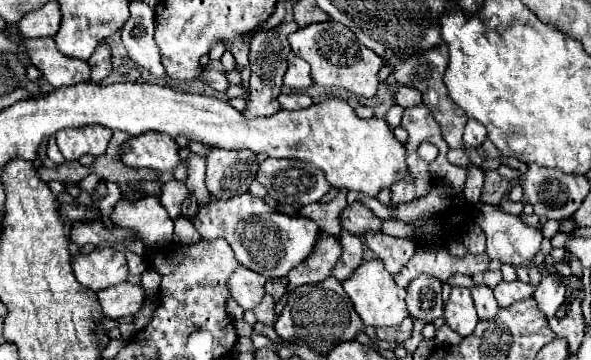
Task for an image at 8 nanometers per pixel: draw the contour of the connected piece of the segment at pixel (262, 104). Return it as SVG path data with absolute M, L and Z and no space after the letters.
M295 20L291 22L283 22L271 30L263 30L263 32L255 32L253 40L251 40L251 50L249 50L249 62L251 62L251 84L249 84L249 102L247 102L247 110L243 112L247 118L255 118L255 116L271 116L277 110L281 110L281 106L277 104L277 96L281 94L281 80L283 74L287 70L287 62L281 58L287 58L291 46L287 36L297 32L299 24L295 24Z

